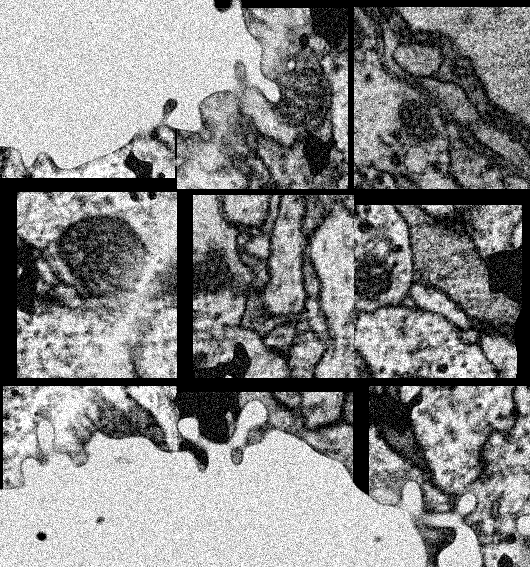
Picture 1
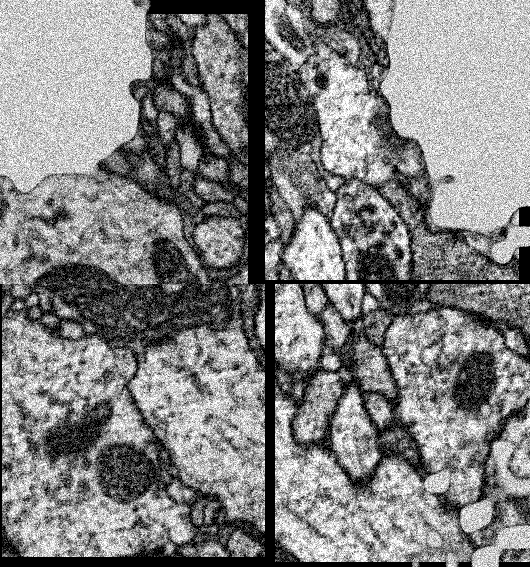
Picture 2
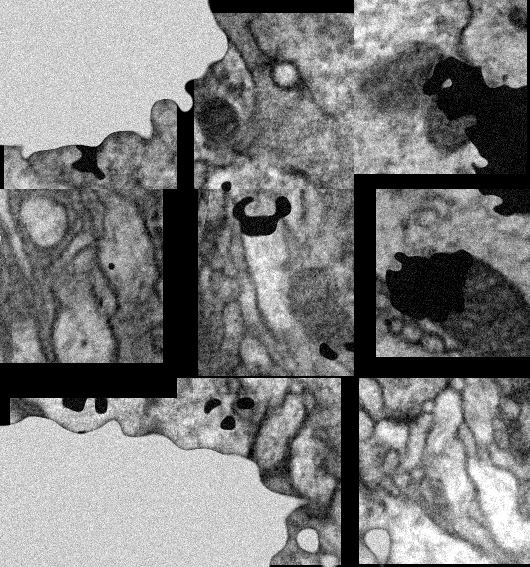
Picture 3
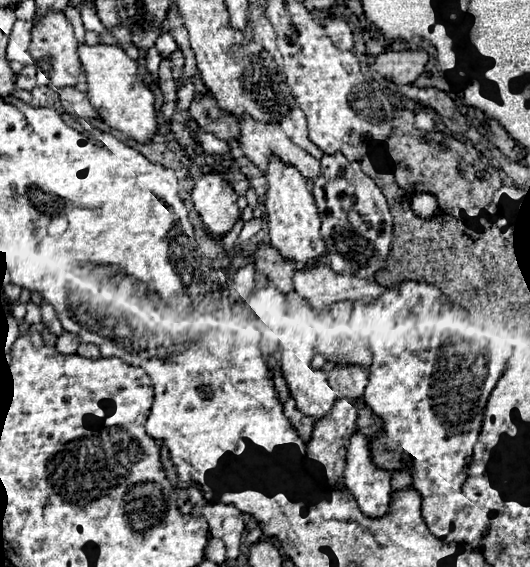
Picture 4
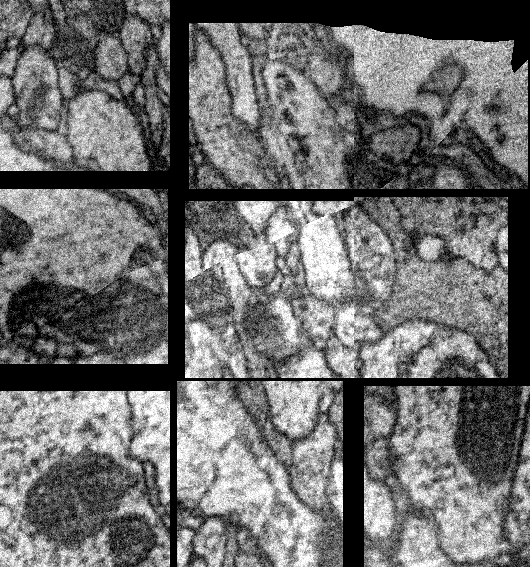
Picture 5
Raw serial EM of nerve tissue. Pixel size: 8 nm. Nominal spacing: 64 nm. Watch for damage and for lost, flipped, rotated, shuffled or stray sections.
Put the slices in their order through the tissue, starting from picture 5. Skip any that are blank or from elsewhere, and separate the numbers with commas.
5, 4, 3, 2, 1

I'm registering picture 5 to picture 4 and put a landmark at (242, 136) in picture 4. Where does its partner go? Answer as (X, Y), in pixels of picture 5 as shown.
(246, 210)

